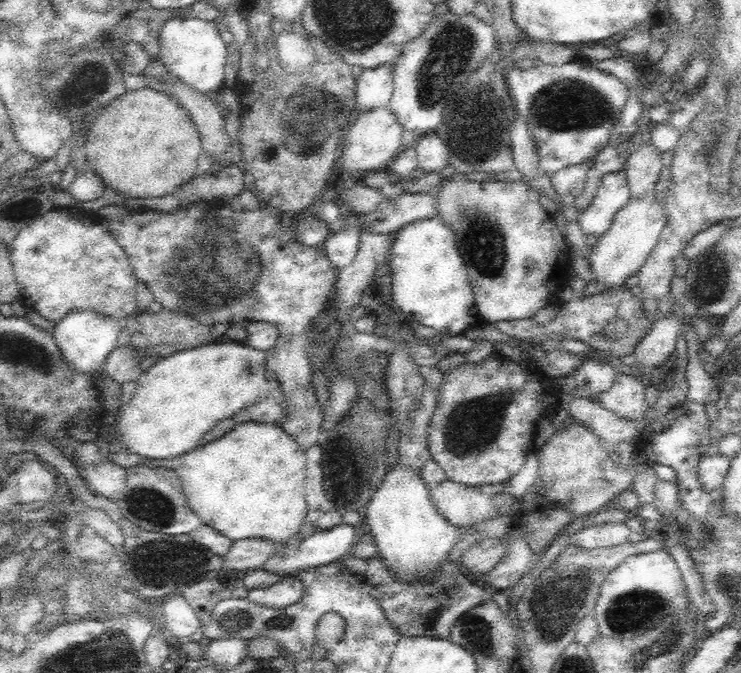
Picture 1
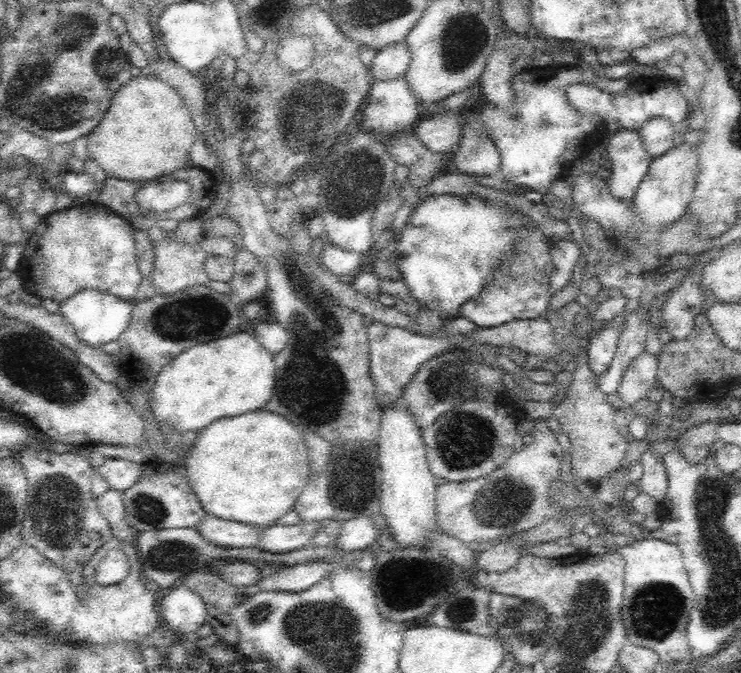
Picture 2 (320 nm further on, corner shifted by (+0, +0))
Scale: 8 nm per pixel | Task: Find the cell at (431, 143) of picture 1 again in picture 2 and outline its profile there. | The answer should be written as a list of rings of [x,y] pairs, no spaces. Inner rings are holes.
[[[447,110],[446,115],[420,120],[415,135],[428,150],[452,154],[460,142],[462,118],[461,111]]]

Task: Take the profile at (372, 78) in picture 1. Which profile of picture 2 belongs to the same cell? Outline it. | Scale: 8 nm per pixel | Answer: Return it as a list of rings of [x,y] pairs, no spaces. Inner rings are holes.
[[[405,41],[391,44],[377,51],[370,66],[370,74],[375,82],[396,80],[405,76],[410,64],[410,51]]]

